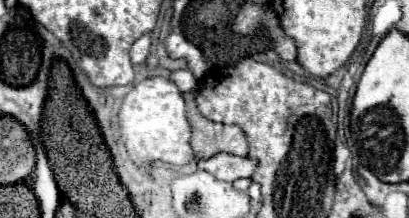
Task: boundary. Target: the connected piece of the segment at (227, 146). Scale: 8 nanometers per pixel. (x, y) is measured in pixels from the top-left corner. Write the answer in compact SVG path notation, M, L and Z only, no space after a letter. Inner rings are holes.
M196 91L184 93L186 101L186 115L192 127L190 145L196 157L212 157L216 153L232 153L232 155L248 155L248 143L240 127L218 125L200 115L196 107Z

